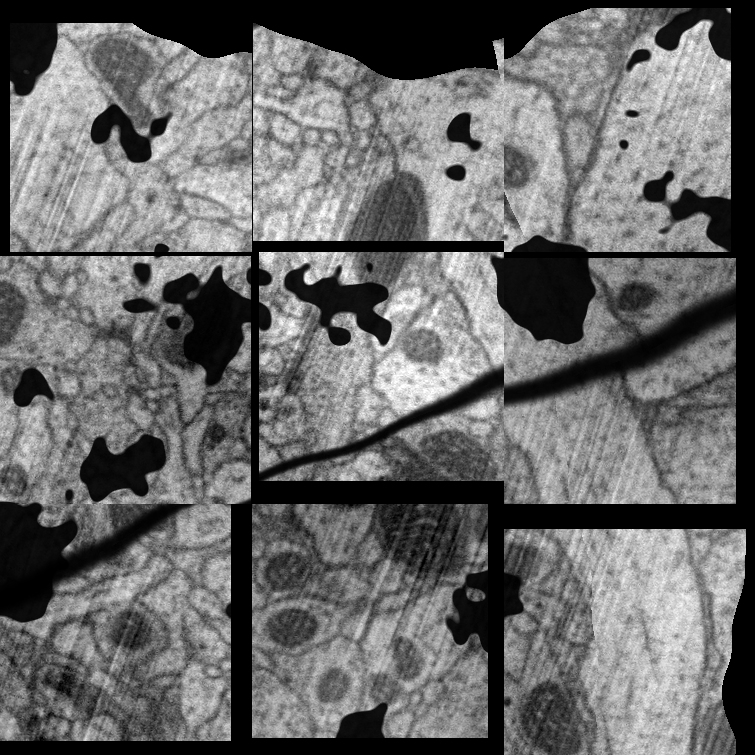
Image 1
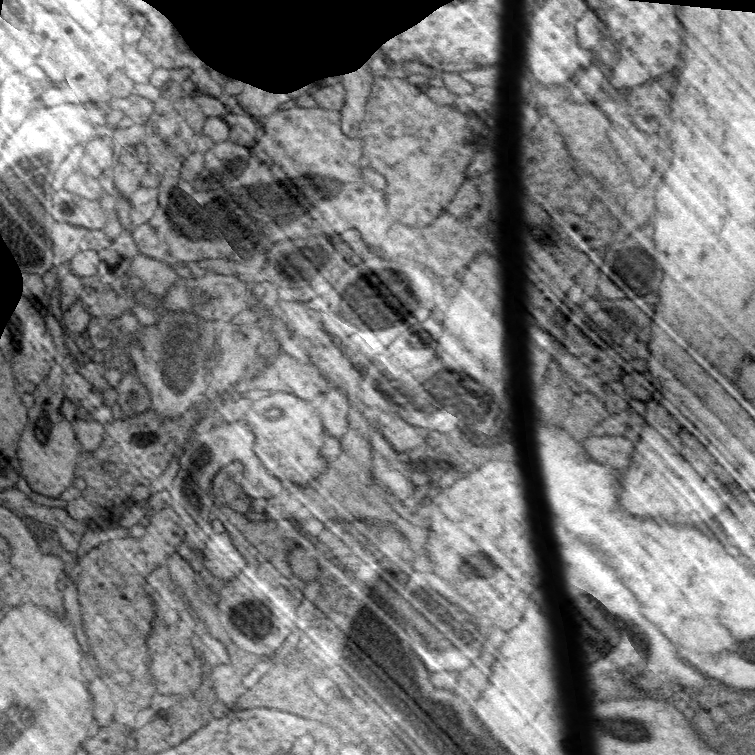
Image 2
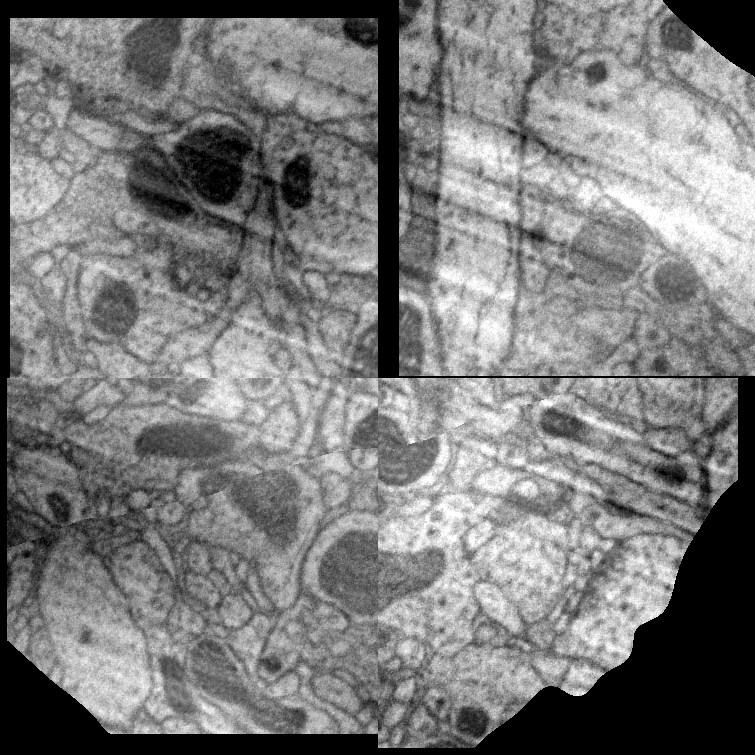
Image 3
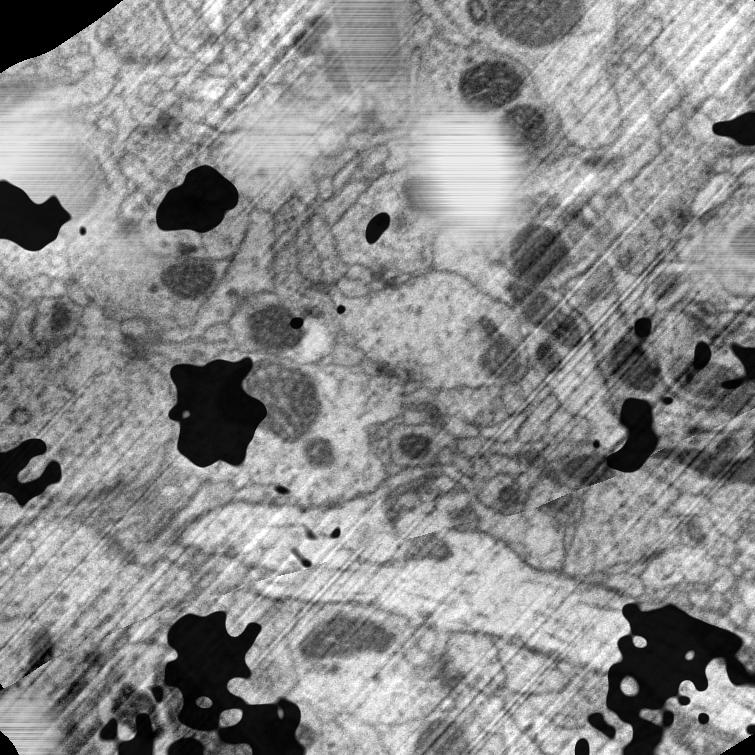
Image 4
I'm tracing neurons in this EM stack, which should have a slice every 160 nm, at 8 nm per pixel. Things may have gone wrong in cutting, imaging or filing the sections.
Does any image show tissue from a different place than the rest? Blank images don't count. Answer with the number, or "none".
none

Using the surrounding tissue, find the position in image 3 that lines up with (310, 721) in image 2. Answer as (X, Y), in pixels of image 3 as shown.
(69, 175)

